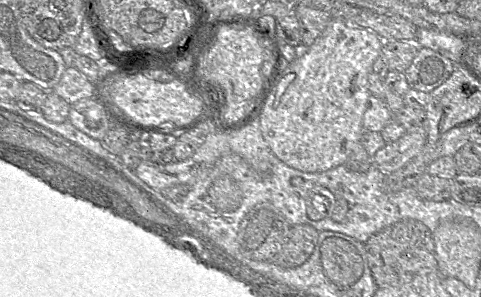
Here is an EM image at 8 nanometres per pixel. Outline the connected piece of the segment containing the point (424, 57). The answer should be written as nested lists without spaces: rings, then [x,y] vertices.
[[[420,47],[404,74],[410,89],[430,93],[450,77],[458,64],[437,51]]]

